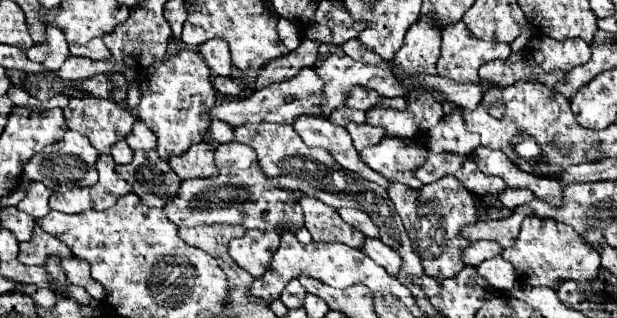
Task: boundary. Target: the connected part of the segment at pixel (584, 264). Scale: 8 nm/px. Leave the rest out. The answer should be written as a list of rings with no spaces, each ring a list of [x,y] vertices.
[[[534,214],[524,218],[514,246],[504,248],[502,256],[514,264],[518,282],[530,286],[556,286],[566,280],[576,280],[578,284],[588,288],[588,280],[596,278],[600,270],[598,252],[592,246],[586,246],[586,242],[578,238],[578,232],[574,228],[558,224],[550,218],[534,218]]]

